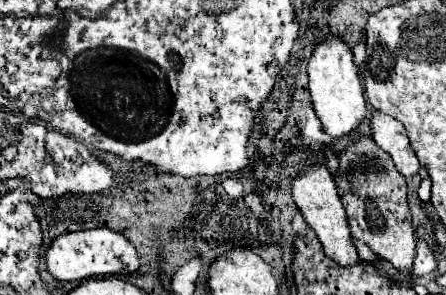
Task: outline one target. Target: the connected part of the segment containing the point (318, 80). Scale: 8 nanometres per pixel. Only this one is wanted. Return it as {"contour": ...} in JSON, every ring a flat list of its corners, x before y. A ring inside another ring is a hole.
{"contour":[[329,37,323,45,315,49,313,57,309,59,309,91,315,113,331,139,341,139,357,133,357,129,369,115,363,85,353,65,353,53,337,37]]}

